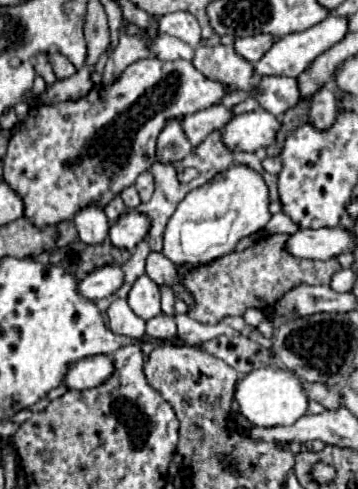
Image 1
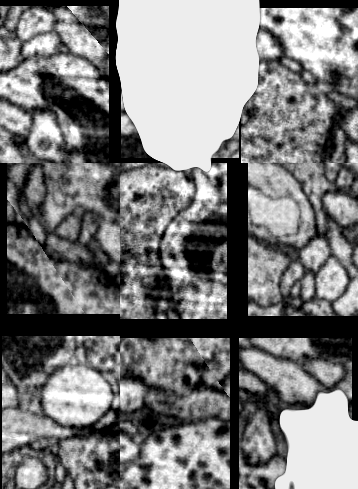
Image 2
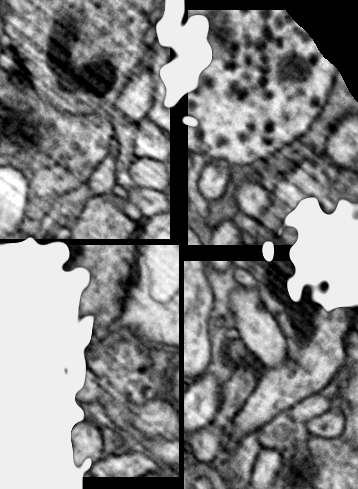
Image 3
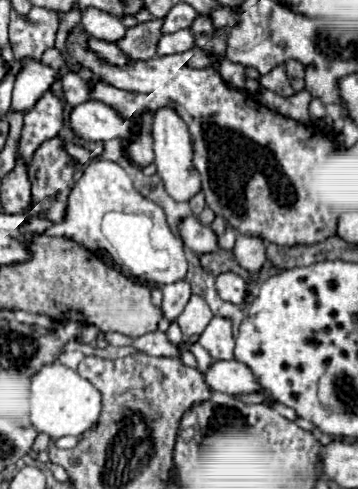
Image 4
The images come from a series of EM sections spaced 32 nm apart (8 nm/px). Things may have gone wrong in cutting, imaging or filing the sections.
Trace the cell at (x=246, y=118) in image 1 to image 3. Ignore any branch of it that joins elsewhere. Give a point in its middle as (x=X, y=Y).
(x=195, y=408)

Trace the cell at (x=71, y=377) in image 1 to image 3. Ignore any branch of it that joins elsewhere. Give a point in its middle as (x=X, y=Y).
(x=132, y=103)

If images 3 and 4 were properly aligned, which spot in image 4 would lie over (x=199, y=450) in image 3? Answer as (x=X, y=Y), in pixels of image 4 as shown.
(x=71, y=88)

